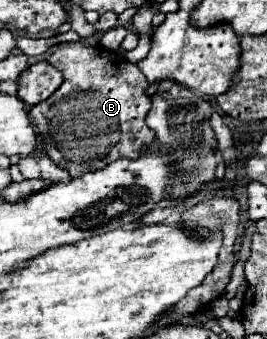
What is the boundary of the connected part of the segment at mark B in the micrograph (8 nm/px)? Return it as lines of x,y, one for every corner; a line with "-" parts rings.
82,42
58,44
58,48
52,52
48,60
54,68
58,68
64,74
64,84
46,102
32,106
30,116
38,134
42,136
42,142
46,144
46,154
50,156
50,160
70,170
72,178
80,178
86,172
102,170
118,158
140,158
152,144
154,132
146,126
146,116
152,108
152,102
146,96
150,84
138,70
138,66
130,64
118,52
110,52
106,48

